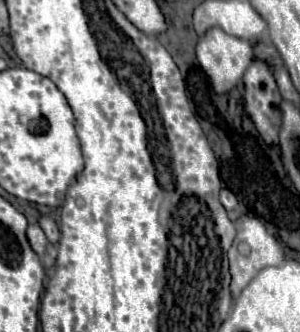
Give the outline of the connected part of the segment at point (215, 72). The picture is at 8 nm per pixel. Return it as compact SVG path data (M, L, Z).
M213 27L199 37L197 59L209 77L213 91L225 95L239 85L245 69L253 61L253 49L247 41Z

